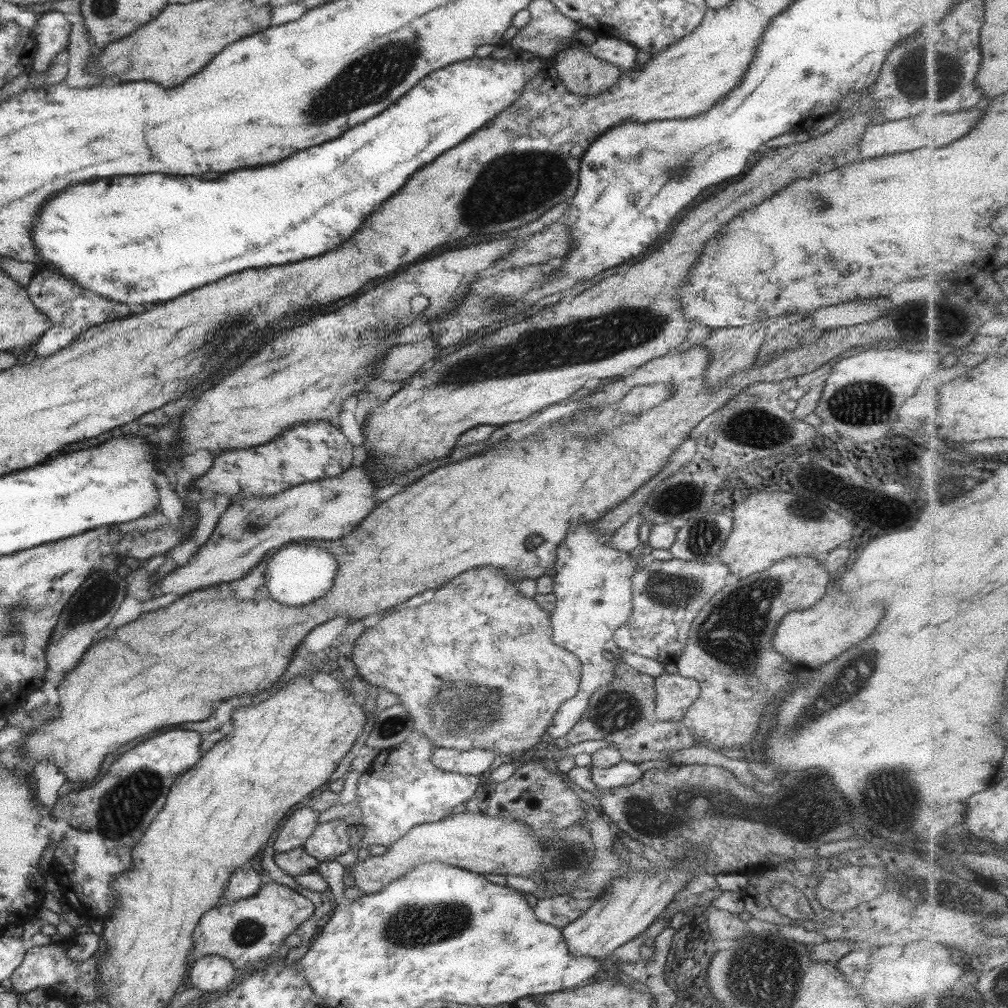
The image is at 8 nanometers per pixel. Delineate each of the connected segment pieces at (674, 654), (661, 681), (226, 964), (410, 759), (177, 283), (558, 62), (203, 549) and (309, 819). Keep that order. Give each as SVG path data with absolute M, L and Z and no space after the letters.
M647 559L645 566L631 575L631 613L626 622L613 631L615 646L662 665L675 663L685 647L695 615L719 588L723 588L728 573L727 566L718 560L697 563Z
M664 672L653 678L655 718L660 721L682 720L689 705L699 696L698 682L692 678Z
M214 955L203 956L193 962L189 976L189 984L205 993L223 992L236 982L233 979L235 970L231 962Z
M425 735L417 736L416 740L400 742L395 746L380 750L373 757L368 768L359 774L356 785L356 797L359 802L358 824L365 828L362 845L379 845L389 847L402 838L411 828L443 820L457 804L464 804L474 798L479 789L479 775L462 775L456 772L445 772L431 763L431 750L435 746L429 743Z
M513 49L507 56L497 60L492 59L490 56L473 56L453 64L447 64L447 66L435 70L435 72L429 72L427 76L421 78L421 80L419 80L417 84L414 84L407 92L405 92L404 95L401 95L401 98L398 98L393 104L390 104L387 108L385 108L383 112L377 113L377 116L372 116L361 124L352 126L352 128L349 128L346 132L343 132L335 140L328 140L324 143L318 144L317 146L297 151L295 154L291 154L289 158L285 158L285 160L279 160L279 162L275 162L275 164L265 164L265 166L261 166L261 168L243 168L243 170L235 170L235 172L223 174L223 176L221 176L221 178L217 178L217 180L205 180L205 182L203 182L203 180L197 180L197 178L193 178L193 176L173 176L173 178L171 178L171 176L163 176L163 174L145 174L145 176L109 176L107 180L97 180L97 182L91 182L91 184L77 184L77 186L65 188L63 192L59 192L57 196L53 196L53 200L49 200L45 206L41 206L41 212L39 212L39 216L37 216L37 228L35 228L35 230L33 230L33 234L31 234L31 243L33 243L33 247L35 247L35 257L37 257L37 260L33 262L33 265L35 266L34 270L37 272L43 267L49 267L50 270L57 271L57 273L65 275L67 279L73 280L75 285L83 289L87 289L93 293L97 293L97 295L103 298L113 300L115 302L125 304L140 304L148 307L155 304L155 302L165 302L165 300L171 300L171 298L175 298L175 296L179 296L179 294L183 294L183 292L189 292L189 290L193 290L193 288L199 288L199 286L203 286L203 284L215 282L215 280L219 280L219 278L223 278L223 276L229 276L229 274L233 274L233 272L241 272L241 270L247 270L247 268L261 268L261 266L279 266L280 264L295 263L300 262L300 260L303 259L318 257L324 252L329 252L329 250L337 248L337 245L341 245L343 241L347 241L347 239L351 237L351 234L353 234L353 230L355 230L355 228L359 228L359 225L361 225L361 220L363 220L365 216L369 216L369 212L373 212L375 208L379 208L379 204L381 204L381 202L385 202L385 198L389 198L393 192L397 192L397 190L399 190L399 188L405 184L405 180L407 180L407 178L409 178L409 176L411 176L415 170L419 170L423 164L429 164L429 162L431 162L433 158L437 158L441 152L445 152L445 150L453 148L455 144L459 144L461 140L465 140L467 136L473 132L476 132L479 128L482 128L491 119L495 118L501 111L505 110L505 108L513 104L513 101L517 100L517 97L519 97L521 89L525 87L525 83L533 79L533 76L539 73L539 68L541 68L543 61L544 60L542 60L539 56L536 56L531 52L520 49Z
M576 48L559 50L551 62L562 85L582 97L608 91L621 74L615 65Z
M355 467L343 472L341 476L331 478L331 482L325 478L299 484L265 500L239 500L221 514L219 526L213 530L210 539L197 548L197 553L189 557L187 564L176 567L158 580L156 590L159 590L159 595L183 596L187 592L209 588L217 582L239 580L266 553L289 545L289 542L337 540L351 532L367 516L375 504L371 500L373 492L375 486L369 480L369 472Z
M306 801L299 805L299 808L281 826L272 845L273 853L283 853L304 845L317 826L318 814L308 806Z

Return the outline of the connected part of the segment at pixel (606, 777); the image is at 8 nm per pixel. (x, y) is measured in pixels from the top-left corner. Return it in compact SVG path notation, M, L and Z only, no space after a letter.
M625 761L617 762L609 768L595 768L591 766L591 781L601 789L610 789L630 785L641 778L642 771L635 763Z

